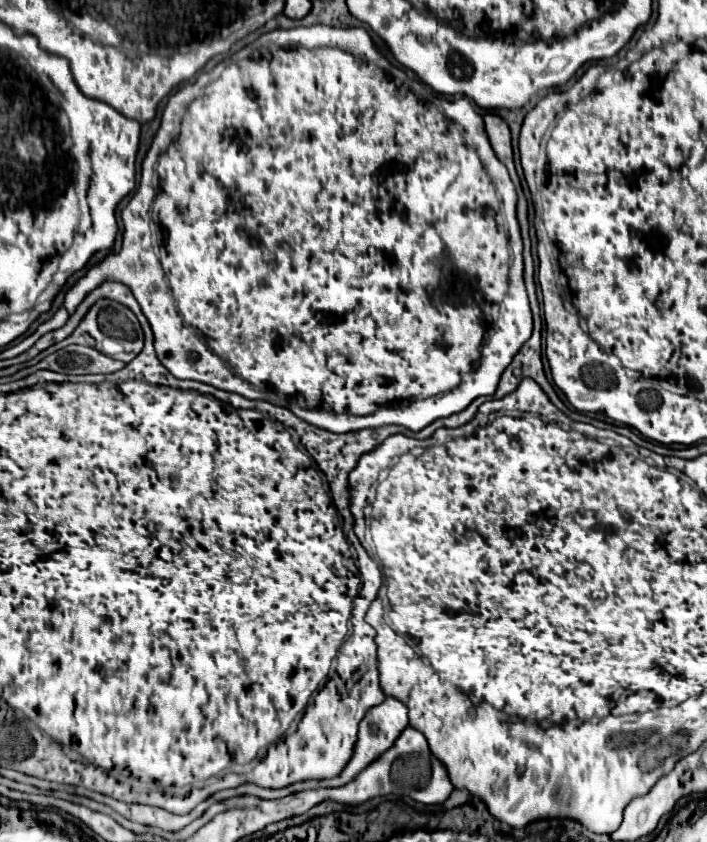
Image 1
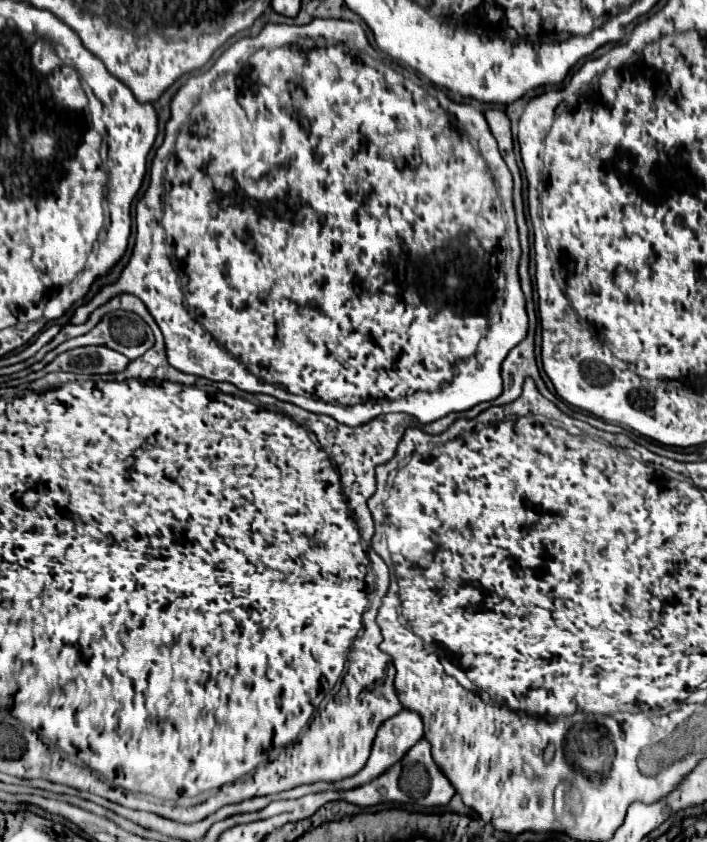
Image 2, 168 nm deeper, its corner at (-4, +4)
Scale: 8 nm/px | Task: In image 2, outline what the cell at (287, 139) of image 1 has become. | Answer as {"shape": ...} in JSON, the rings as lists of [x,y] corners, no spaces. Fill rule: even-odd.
{"shape":[[[315,18],[305,26],[266,24],[258,36],[242,38],[232,44],[216,60],[214,68],[210,68],[210,80],[208,72],[204,78],[190,78],[171,101],[171,117],[165,126],[164,141],[152,161],[148,190],[136,204],[136,242],[132,256],[118,280],[102,286],[86,304],[78,306],[70,322],[86,322],[90,312],[120,292],[134,294],[146,304],[160,326],[168,362],[176,370],[208,380],[230,382],[244,392],[270,394],[314,414],[332,416],[346,426],[362,426],[388,412],[402,412],[428,424],[450,412],[464,412],[484,400],[498,398],[502,392],[500,366],[508,352],[528,334],[526,300],[518,278],[520,244],[514,218],[512,174],[498,152],[498,144],[490,134],[483,112],[470,104],[456,104],[442,94],[442,104],[450,110],[446,112],[438,100],[414,80],[402,76],[382,60],[372,58],[368,54],[370,44],[366,42],[362,26],[347,20]],[[182,294],[186,300],[182,300]],[[202,326],[206,326],[206,330]],[[480,340],[482,356],[478,354]],[[466,358],[472,358],[472,362],[468,364]]]}

